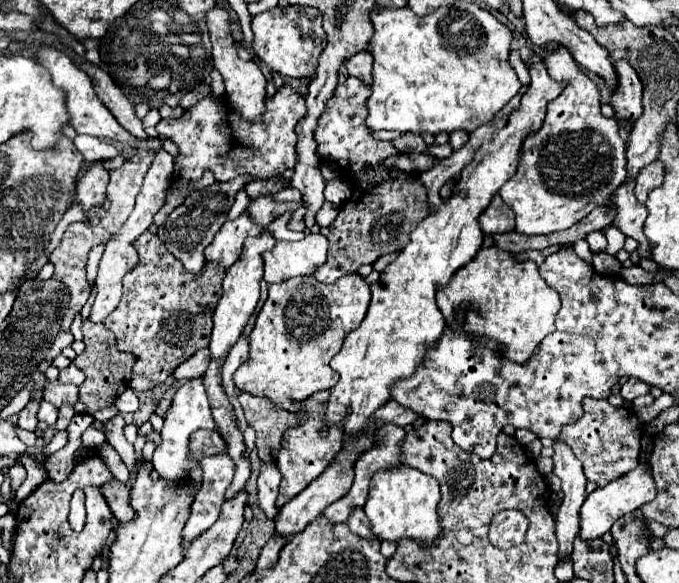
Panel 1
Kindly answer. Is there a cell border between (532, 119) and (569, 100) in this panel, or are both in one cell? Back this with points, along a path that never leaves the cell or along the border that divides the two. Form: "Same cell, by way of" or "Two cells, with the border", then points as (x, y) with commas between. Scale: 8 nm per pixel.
Two cells, with the border (516, 171), (520, 164), (523, 142), (527, 139), (527, 136), (541, 130), (547, 106), (555, 98), (558, 98), (566, 87)

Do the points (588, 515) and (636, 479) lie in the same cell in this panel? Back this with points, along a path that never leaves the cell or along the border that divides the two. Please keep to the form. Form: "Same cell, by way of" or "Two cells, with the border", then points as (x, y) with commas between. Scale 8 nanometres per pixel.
Same cell, by way of (617, 500)

